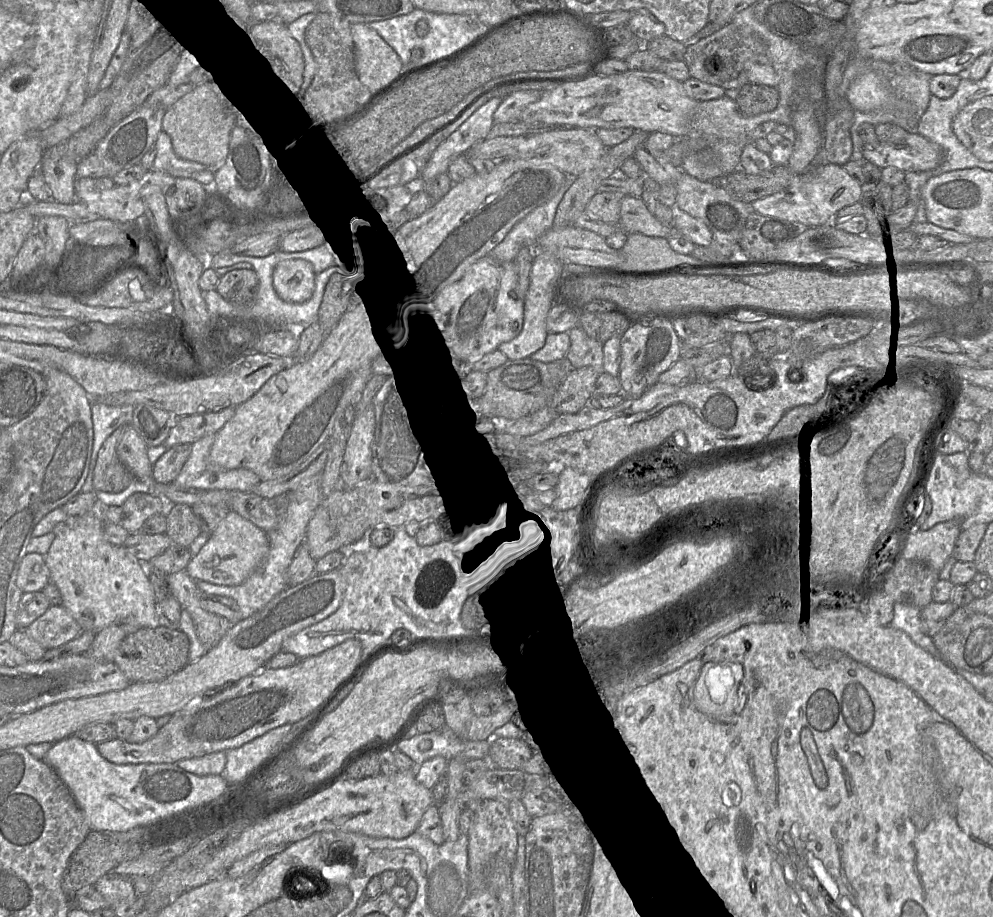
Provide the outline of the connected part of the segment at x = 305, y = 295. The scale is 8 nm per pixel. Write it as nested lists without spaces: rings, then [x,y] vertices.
[[[283,260],[273,270],[273,288],[281,300],[303,303],[312,295],[314,277],[315,273],[306,260]]]

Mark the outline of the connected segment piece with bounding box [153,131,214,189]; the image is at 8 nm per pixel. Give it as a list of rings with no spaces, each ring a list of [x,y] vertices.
[[[160,132],[153,149],[156,151],[153,168],[157,172],[192,179],[213,189],[214,172],[203,164],[179,158],[174,153],[171,138],[165,132]]]

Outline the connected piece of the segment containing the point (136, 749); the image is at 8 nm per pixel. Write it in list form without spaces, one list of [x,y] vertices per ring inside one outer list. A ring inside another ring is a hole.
[[[347,639],[342,643],[318,654],[301,659],[297,664],[278,669],[262,668],[253,675],[224,686],[211,696],[203,695],[190,701],[183,709],[172,714],[169,722],[157,734],[142,743],[132,743],[114,738],[97,744],[99,753],[115,764],[177,763],[182,759],[201,757],[209,753],[238,748],[266,732],[309,717],[349,680],[357,669],[368,659],[372,650],[363,656],[362,645],[357,639]]]

